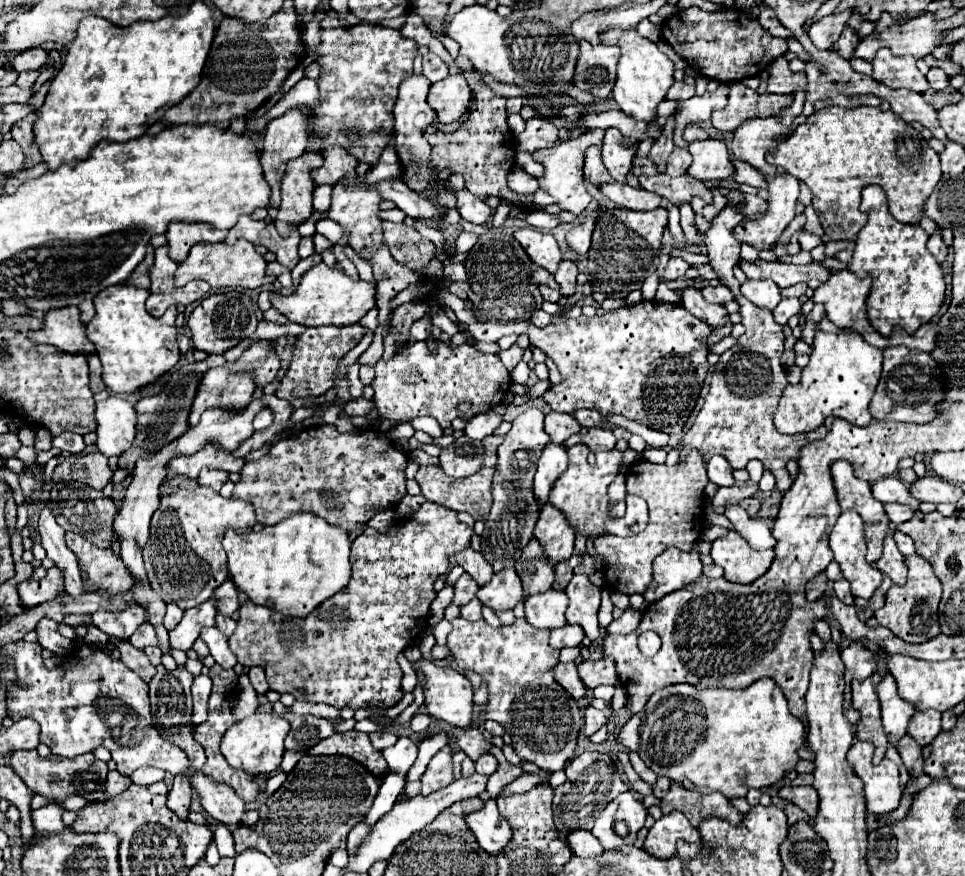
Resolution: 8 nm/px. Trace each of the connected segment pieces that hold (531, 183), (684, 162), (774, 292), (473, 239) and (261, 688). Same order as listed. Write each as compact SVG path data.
M510 174L508 184L518 194L534 194L539 188L538 180L530 174Z
M674 148L674 152L668 158L668 164L666 164L666 174L668 176L682 176L690 164L692 164L690 152L682 150L682 148Z
M746 280L742 284L740 292L746 300L750 300L758 308L766 308L766 310L774 310L778 306L778 302L782 300L780 288L772 280Z
M463 231L456 240L456 246L454 253L465 253L469 252L478 241L479 236L474 233Z
M250 668L248 678L250 678L250 682L252 682L252 686L254 686L254 690L258 694L266 694L268 692L268 682L266 682L266 676L264 676L262 668Z

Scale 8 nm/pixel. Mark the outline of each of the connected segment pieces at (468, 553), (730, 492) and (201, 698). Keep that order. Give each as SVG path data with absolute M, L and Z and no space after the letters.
M466 548L466 550L456 554L456 562L476 580L478 586L484 586L484 584L490 582L490 578L492 578L490 564L484 562L484 556L480 552L474 552L472 548Z
M748 480L748 482L736 482L730 488L720 488L716 492L716 496L712 498L714 512L716 514L722 514L726 502L740 502L740 500L744 500L748 496L754 496L756 492L758 492L758 484L752 482L752 480Z
M204 674L196 676L194 678L194 684L192 684L192 698L194 698L194 714L192 714L192 726L200 726L204 724L208 718L208 696L210 696L210 690L212 690L212 680Z

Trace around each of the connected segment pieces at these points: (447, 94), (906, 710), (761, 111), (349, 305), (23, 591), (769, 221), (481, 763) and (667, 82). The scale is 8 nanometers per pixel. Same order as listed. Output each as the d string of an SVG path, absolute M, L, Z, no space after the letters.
M454 74L430 86L428 104L430 108L434 108L438 122L448 124L448 122L456 122L466 114L470 98L472 92L468 82L464 80L462 74Z
M890 672L884 674L882 682L876 686L880 710L882 710L882 724L888 734L888 740L896 746L898 740L906 734L908 722L914 716L914 706L906 700L902 700L896 692L896 680Z
M736 82L730 88L728 106L724 110L712 112L712 126L722 132L734 132L744 120L780 116L784 108L790 108L790 104L790 96L758 94L748 86Z
M324 262L310 268L302 280L300 286L294 294L278 294L272 292L270 294L270 302L272 306L284 314L290 322L314 328L314 326L350 326L354 322L358 322L362 316L366 316L366 312L376 304L374 300L374 286L370 282L364 280L352 280L350 276L342 274L338 270L338 266L328 268Z
M50 568L46 578L40 582L24 580L18 586L18 594L26 608L34 608L42 602L56 600L56 596L60 596L62 592L64 592L64 574L60 568Z
M790 174L784 176L766 176L768 182L768 212L758 220L746 220L734 228L734 238L742 244L750 244L756 250L772 250L778 242L790 220L796 216L798 200L798 180Z
M486 754L476 762L476 772L484 774L484 776L492 776L496 772L496 768L498 768L498 762L492 754Z
M612 28L602 34L602 44L618 46L622 50L612 98L616 100L616 104L626 116L652 124L658 116L658 104L666 98L666 92L674 84L674 70L676 70L674 62L668 60L668 56L662 54L654 42L650 42L648 38L642 38L636 30L624 32L624 30Z

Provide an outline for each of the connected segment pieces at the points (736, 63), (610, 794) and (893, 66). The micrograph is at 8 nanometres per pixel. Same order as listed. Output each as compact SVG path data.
M696 6L666 18L662 22L662 40L668 42L700 76L716 82L736 82L758 76L772 64L772 60L788 50L786 40L770 36L760 28L758 20L750 18L742 10L704 12Z
M582 752L574 760L570 760L570 764L564 770L568 778L554 792L554 822L556 828L564 834L570 834L578 828L592 830L598 812L602 812L604 806L610 804L618 794L628 790L628 786L620 780L616 762L602 752Z
M880 50L872 62L874 80L886 84L888 88L908 88L924 94L930 84L924 74L916 68L916 60L910 56L892 56L890 50Z

